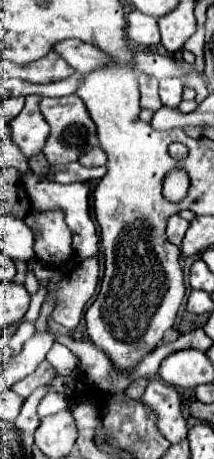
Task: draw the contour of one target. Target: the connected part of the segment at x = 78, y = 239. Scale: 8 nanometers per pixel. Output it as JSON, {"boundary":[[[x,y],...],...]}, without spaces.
{"boundary":[[[29,175],[27,177],[27,193],[39,209],[59,207],[65,211],[65,221],[67,221],[69,229],[73,231],[73,247],[75,247],[77,259],[87,259],[97,253],[97,249],[99,249],[97,247],[97,229],[89,212],[90,187],[88,183],[61,185],[43,175]]]}

